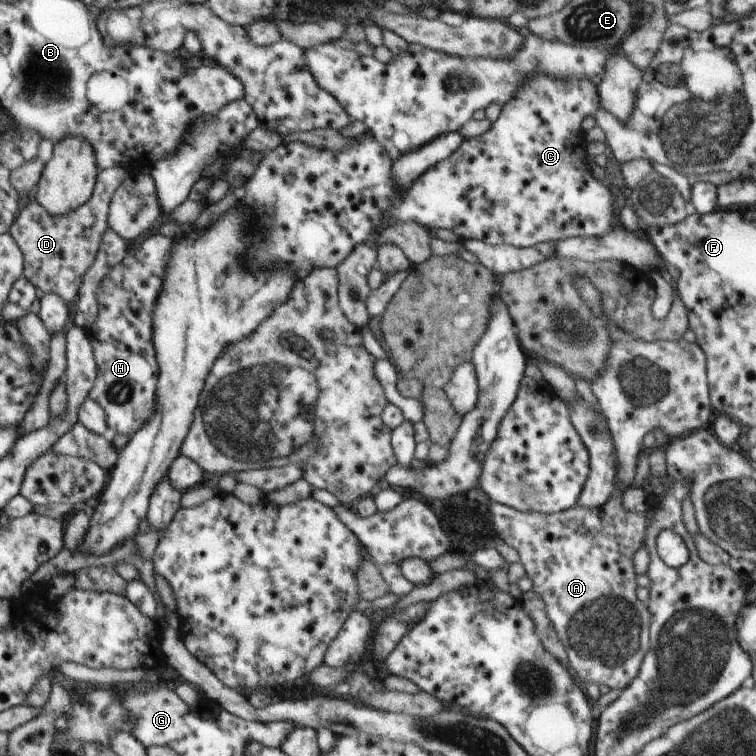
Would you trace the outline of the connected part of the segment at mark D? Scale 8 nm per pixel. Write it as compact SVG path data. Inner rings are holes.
M121 167L101 170L92 199L64 215L53 216L45 205L35 200L21 211L10 228L25 255L25 278L44 293L60 294L70 306L71 316L73 301L79 296L85 275L101 252L105 234L111 229L108 220L113 195L129 173Z

